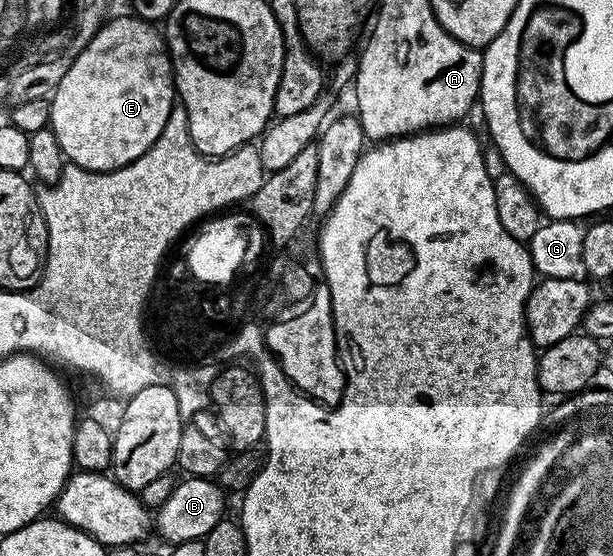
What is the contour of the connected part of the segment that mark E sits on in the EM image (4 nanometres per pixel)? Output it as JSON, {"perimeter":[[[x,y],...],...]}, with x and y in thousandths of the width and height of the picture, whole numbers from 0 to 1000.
{"perimeter":[[[227,29],[171,38],[144,74],[144,85],[117,104],[101,151],[82,178],[85,216],[82,232],[98,261],[106,286],[137,306],[196,306],[232,281],[264,245],[271,216],[289,182],[287,151],[281,129],[281,104],[266,59],[246,38]]]}

